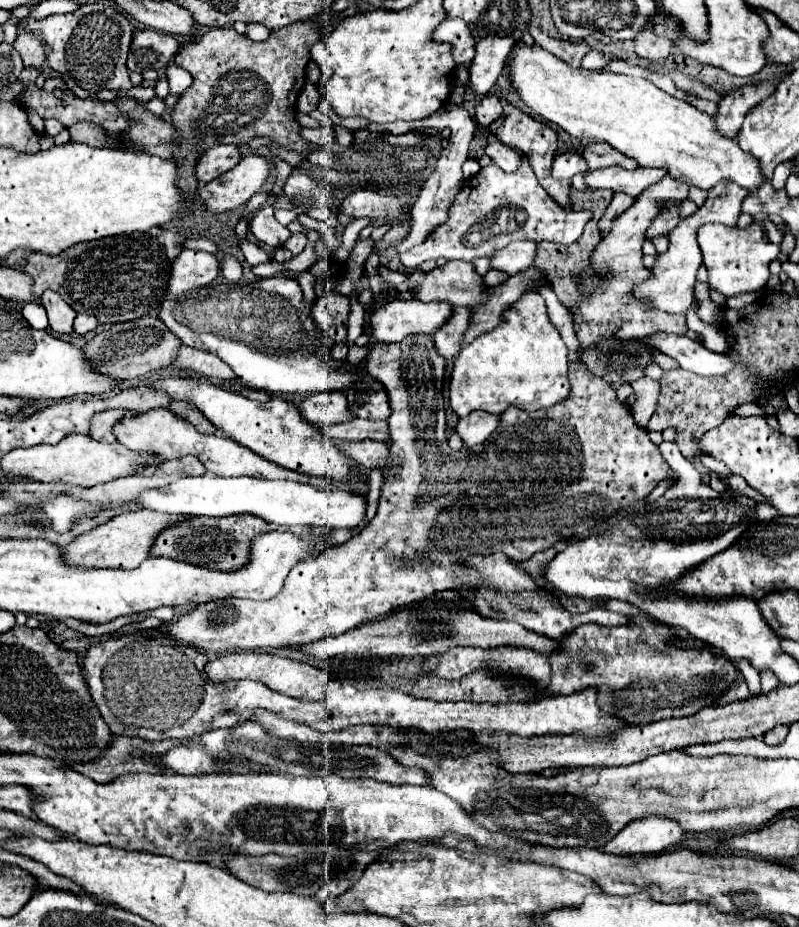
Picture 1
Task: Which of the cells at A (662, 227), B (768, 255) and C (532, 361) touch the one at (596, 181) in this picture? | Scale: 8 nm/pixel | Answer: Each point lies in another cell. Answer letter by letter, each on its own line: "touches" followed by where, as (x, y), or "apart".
A: apart
B: apart
C: apart

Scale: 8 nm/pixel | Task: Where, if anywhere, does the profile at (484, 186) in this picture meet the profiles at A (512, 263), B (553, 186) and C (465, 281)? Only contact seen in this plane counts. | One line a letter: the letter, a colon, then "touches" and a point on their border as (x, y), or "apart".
A: touches (512, 242)
B: touches (541, 185)
C: touches (460, 259)

